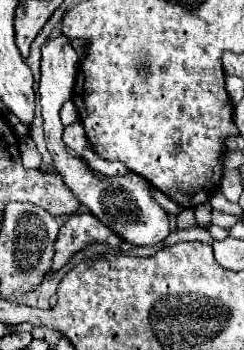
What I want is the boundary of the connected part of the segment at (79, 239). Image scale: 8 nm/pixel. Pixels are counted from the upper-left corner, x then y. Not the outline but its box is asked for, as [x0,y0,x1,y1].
[51,213,123,271]

